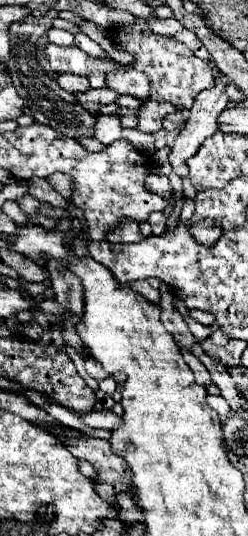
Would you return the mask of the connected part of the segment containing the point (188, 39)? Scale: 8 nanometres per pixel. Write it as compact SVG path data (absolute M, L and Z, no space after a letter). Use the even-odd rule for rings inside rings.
M183 29L183 31L179 31L179 33L175 33L171 39L175 39L175 41L179 41L179 43L185 43L197 57L201 57L201 59L209 59L209 51L203 47L203 43L195 37L195 33L193 31L189 31L189 29Z

